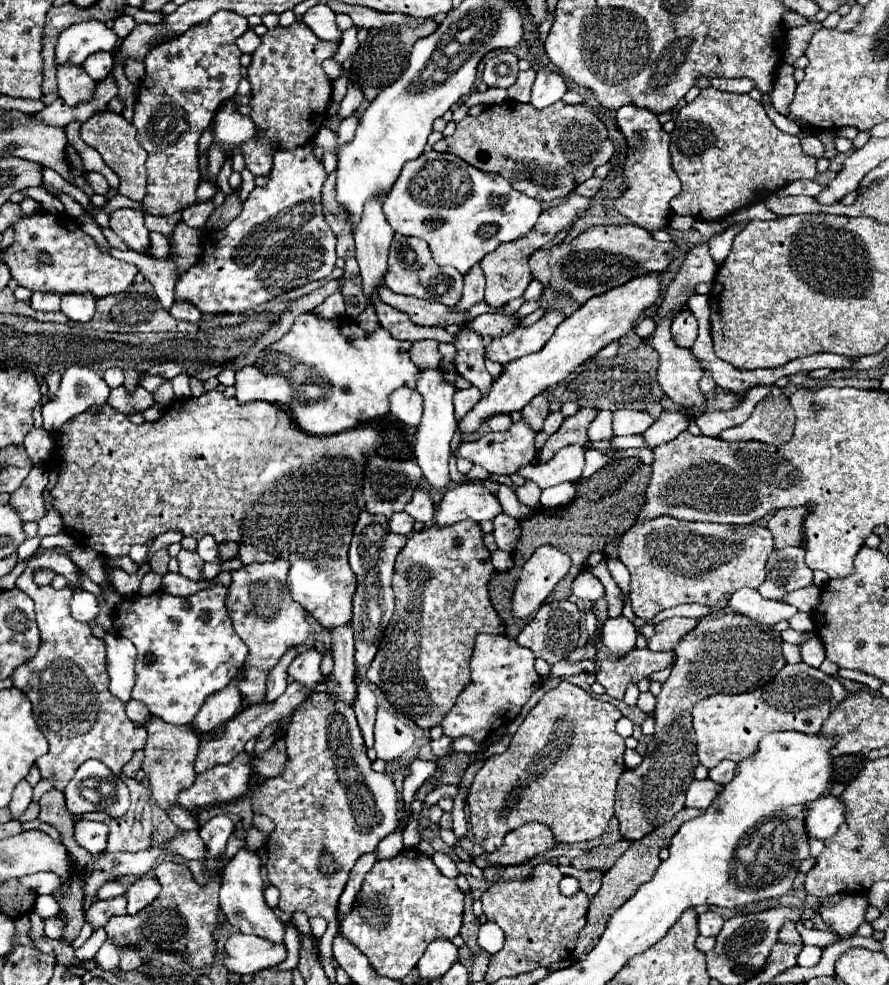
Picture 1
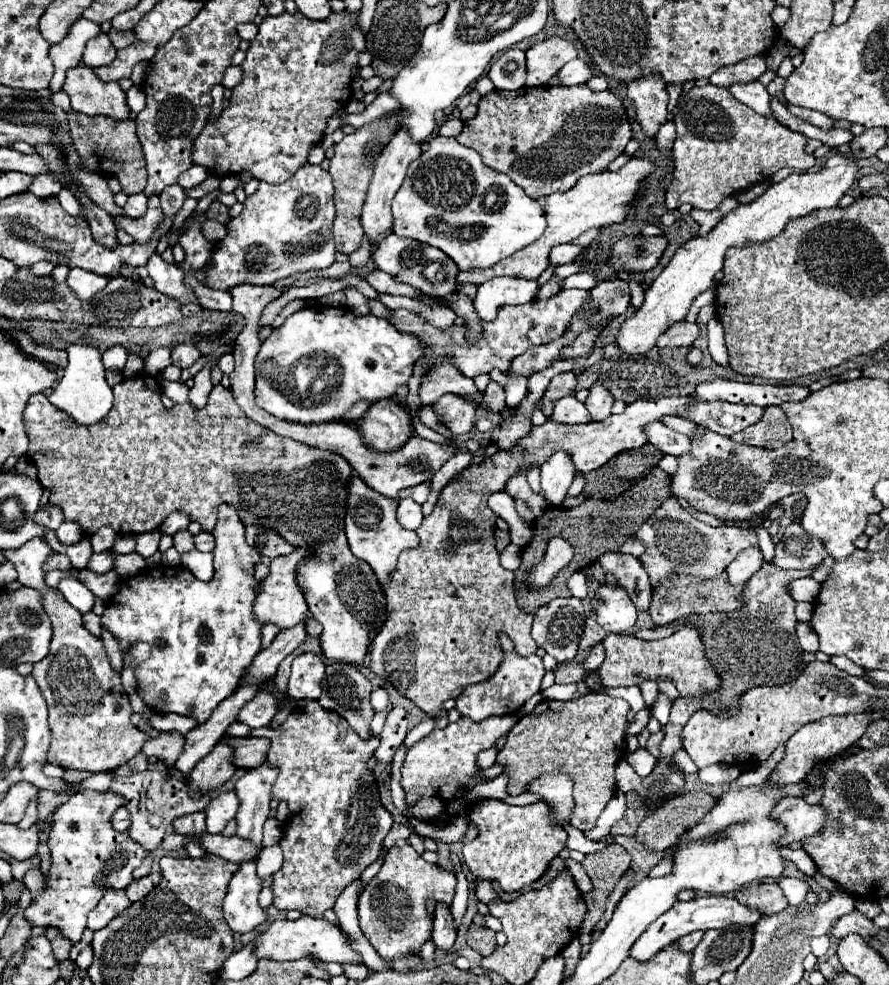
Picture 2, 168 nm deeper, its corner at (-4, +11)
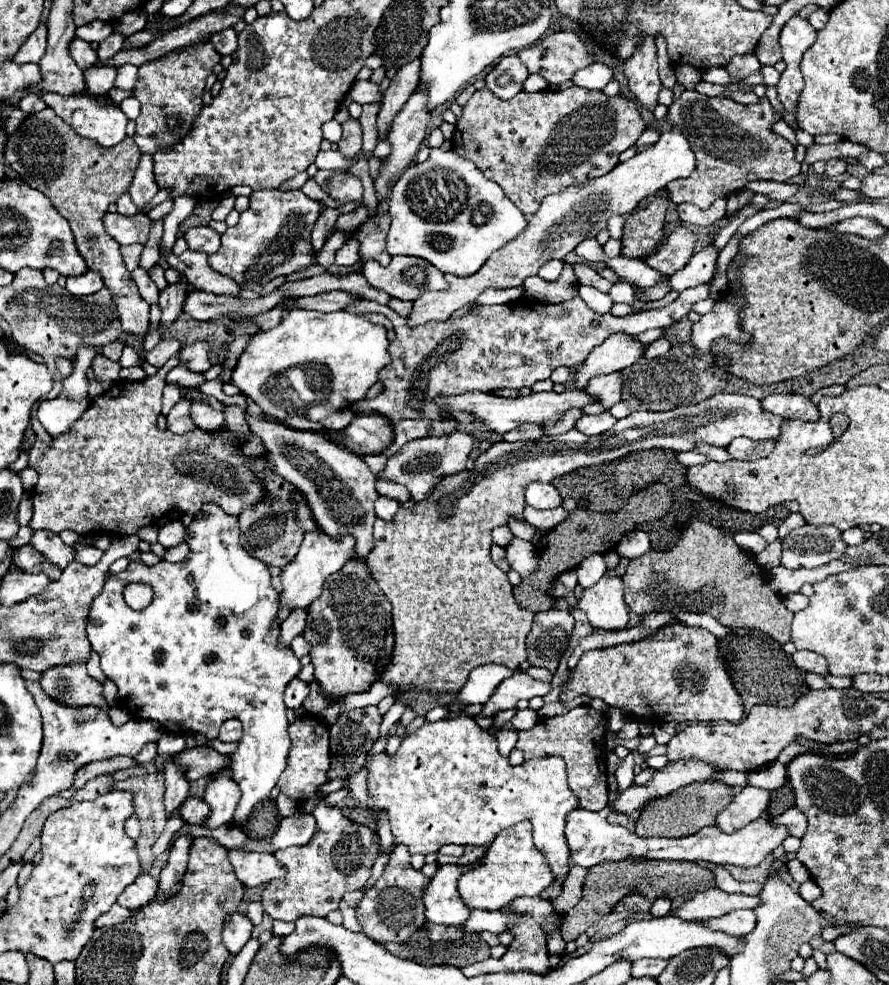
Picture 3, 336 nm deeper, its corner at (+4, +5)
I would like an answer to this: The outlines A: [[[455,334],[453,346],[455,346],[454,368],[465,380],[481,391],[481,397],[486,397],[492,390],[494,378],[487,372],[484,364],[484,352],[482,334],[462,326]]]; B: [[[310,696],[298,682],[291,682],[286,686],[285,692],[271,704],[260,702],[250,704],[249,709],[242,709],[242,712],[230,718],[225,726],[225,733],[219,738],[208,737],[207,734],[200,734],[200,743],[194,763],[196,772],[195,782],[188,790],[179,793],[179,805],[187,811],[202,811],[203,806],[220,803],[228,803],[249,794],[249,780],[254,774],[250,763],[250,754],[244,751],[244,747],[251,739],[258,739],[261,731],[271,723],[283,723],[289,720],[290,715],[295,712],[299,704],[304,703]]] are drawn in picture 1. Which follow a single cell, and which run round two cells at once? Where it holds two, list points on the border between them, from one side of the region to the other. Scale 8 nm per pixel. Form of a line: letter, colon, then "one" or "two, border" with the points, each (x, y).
A: one
B: two, border (243, 751), (228, 763), (217, 764), (196, 775)

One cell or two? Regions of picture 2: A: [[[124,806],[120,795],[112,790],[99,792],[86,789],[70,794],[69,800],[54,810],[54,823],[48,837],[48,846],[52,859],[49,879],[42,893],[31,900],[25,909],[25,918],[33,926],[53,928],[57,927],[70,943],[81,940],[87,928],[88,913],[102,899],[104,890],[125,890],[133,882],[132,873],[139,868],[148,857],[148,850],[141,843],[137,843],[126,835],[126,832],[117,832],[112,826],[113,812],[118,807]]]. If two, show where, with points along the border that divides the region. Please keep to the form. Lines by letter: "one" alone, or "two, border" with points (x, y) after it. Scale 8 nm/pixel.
A: one

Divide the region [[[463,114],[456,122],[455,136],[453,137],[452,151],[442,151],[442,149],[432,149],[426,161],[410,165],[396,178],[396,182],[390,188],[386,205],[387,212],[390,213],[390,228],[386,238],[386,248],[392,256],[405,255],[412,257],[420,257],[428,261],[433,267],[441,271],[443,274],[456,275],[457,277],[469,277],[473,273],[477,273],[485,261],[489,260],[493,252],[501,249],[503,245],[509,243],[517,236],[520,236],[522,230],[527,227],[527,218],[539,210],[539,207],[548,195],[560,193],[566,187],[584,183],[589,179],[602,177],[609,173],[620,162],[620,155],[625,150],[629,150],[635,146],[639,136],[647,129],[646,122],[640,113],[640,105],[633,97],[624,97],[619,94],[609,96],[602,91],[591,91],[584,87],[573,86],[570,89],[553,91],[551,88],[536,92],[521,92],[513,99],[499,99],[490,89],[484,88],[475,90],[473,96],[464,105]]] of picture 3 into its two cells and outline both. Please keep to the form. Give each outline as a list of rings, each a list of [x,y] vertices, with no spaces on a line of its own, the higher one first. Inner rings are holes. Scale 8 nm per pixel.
[[[577,86],[558,91],[551,88],[536,92],[521,90],[516,97],[508,100],[499,99],[490,89],[484,88],[475,90],[462,109],[463,114],[455,126],[452,150],[460,157],[473,161],[479,172],[501,186],[526,218],[537,213],[548,195],[609,173],[620,162],[621,153],[634,147],[647,129],[640,105],[633,97],[621,94],[609,96],[602,91]]]
[[[436,148],[430,152],[426,161],[405,169],[390,188],[386,201],[386,205],[389,203],[386,210],[390,213],[386,248],[392,256],[405,255],[425,259],[445,275],[469,277],[481,269],[493,252],[520,236],[527,227],[528,220],[501,186],[479,172],[473,161],[460,157],[453,150],[442,151]]]

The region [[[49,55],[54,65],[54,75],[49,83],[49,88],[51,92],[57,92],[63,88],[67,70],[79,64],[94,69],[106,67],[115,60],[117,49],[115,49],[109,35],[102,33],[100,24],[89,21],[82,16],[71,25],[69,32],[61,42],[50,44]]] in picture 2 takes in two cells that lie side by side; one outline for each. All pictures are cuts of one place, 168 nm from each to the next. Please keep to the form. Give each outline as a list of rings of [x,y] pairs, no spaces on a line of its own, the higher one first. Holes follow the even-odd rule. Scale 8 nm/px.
[[[82,16],[71,25],[61,42],[50,44],[49,55],[54,65],[54,75],[49,83],[51,92],[62,90],[67,70],[82,64],[86,43],[101,33],[100,24]]]
[[[101,33],[86,43],[82,55],[82,64],[94,69],[106,67],[110,63],[113,63],[116,56],[117,49],[115,49],[109,35]]]

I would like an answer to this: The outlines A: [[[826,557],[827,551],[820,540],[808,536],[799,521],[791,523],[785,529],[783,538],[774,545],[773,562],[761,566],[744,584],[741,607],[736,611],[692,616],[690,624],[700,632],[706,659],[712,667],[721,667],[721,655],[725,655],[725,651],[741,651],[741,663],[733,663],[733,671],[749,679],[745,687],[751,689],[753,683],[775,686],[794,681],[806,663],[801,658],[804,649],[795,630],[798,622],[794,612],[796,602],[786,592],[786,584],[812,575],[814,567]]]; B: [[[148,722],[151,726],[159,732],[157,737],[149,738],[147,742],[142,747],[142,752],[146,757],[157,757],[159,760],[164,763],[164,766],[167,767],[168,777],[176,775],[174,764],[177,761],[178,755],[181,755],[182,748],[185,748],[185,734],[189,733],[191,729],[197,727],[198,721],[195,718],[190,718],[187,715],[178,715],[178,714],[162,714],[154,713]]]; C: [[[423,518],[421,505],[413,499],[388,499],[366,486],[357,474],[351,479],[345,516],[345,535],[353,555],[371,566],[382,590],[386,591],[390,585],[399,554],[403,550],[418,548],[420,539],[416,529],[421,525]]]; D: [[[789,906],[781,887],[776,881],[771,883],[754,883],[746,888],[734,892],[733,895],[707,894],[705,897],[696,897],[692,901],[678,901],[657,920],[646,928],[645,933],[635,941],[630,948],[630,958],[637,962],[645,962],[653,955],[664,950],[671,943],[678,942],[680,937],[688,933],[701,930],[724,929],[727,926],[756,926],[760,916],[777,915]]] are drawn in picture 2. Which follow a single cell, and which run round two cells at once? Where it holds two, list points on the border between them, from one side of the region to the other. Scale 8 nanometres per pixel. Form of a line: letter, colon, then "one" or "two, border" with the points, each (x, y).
A: two, border (772, 564), (783, 569), (813, 568)
B: two, border (159, 732), (174, 730), (184, 736)
C: two, border (398, 500), (395, 511), (396, 520), (404, 528), (415, 530)
D: two, border (733, 895), (742, 904), (748, 905), (760, 915)

